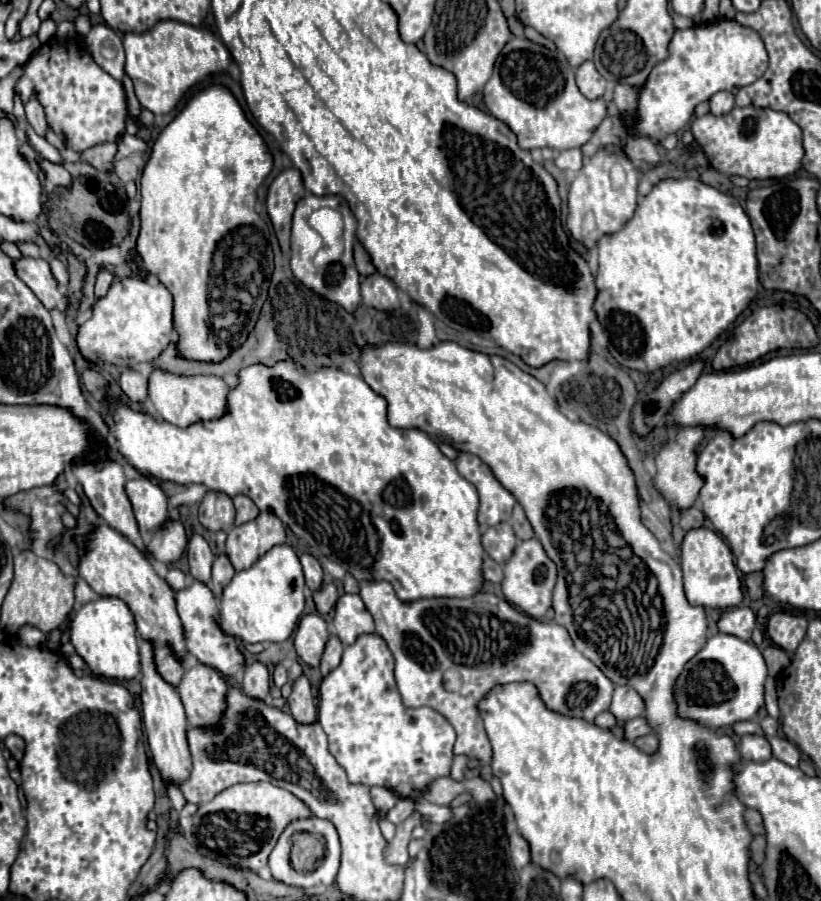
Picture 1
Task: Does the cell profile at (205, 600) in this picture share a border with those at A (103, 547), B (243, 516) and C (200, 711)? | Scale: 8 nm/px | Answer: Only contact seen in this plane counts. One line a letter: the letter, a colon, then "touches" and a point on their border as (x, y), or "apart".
A: touches (182, 625)
B: apart
C: touches (213, 668)

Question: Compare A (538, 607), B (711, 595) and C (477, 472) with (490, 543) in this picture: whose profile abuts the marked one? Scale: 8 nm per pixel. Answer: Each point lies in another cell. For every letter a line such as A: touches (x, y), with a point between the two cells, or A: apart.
A: touches (512, 553)
B: apart
C: touches (496, 524)

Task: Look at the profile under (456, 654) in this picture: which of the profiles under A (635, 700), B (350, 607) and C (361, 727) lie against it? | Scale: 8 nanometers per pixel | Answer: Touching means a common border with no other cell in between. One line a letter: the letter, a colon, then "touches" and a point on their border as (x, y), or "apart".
A: touches (611, 697)
B: touches (368, 611)
C: touches (418, 706)

